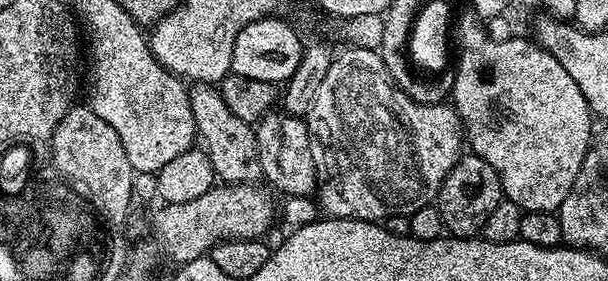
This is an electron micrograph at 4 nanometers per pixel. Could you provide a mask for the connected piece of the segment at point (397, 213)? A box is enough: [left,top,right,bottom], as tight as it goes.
[305,48,465,223]

